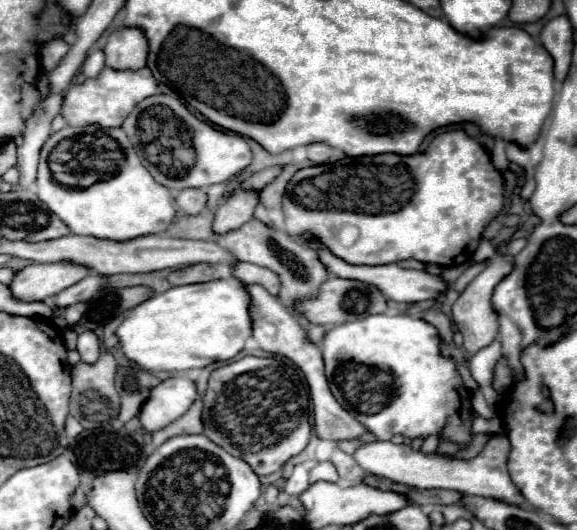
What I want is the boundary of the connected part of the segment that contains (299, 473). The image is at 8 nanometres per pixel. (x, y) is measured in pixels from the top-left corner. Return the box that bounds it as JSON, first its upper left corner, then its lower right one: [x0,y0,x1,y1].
[282,464,310,496]

